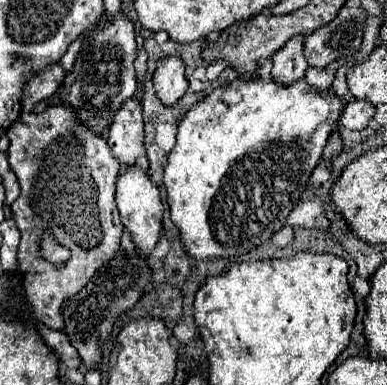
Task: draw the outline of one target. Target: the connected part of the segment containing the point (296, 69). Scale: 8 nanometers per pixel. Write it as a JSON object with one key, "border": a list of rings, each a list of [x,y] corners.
{"border":[[[293,37],[281,51],[277,51],[277,55],[273,57],[273,69],[271,69],[273,81],[281,85],[291,85],[293,81],[303,79],[307,61],[303,57],[301,47],[303,47],[303,39]]]}

